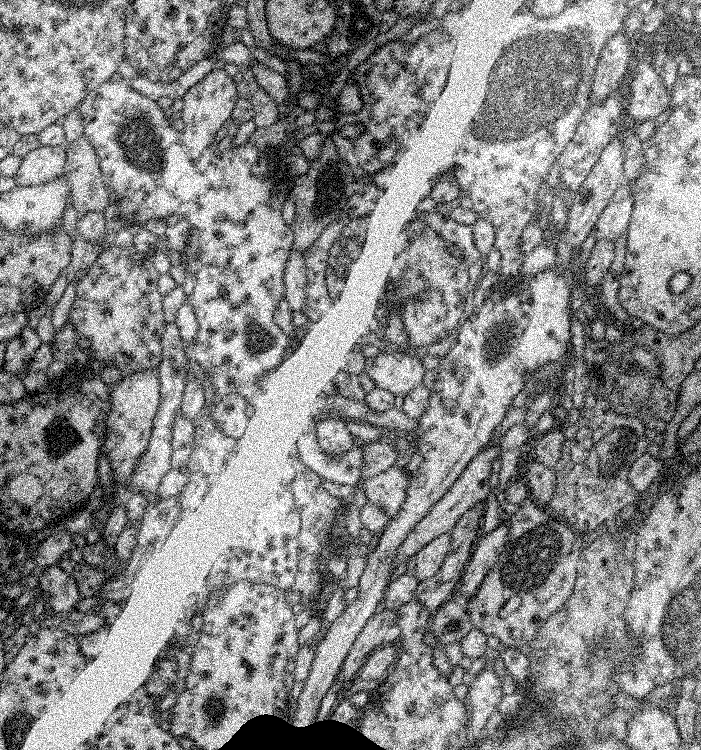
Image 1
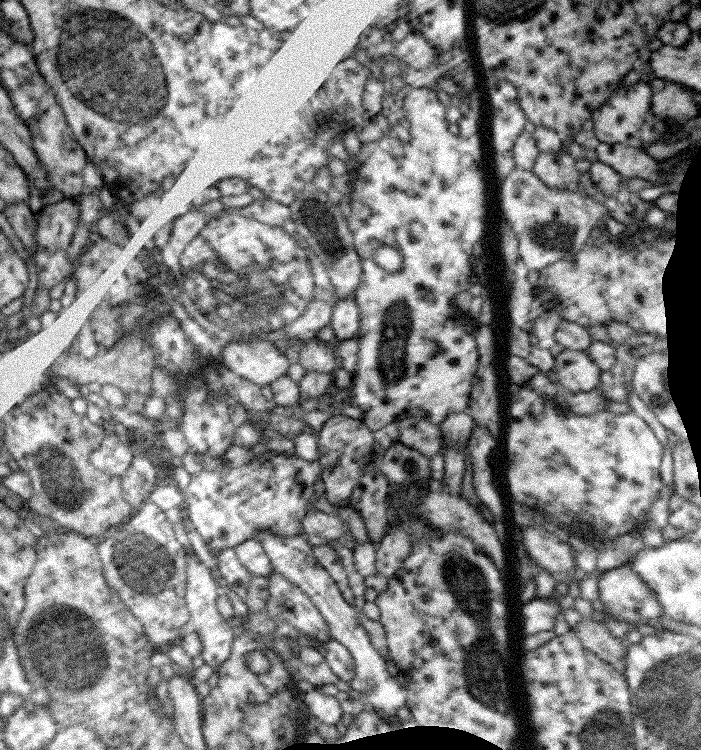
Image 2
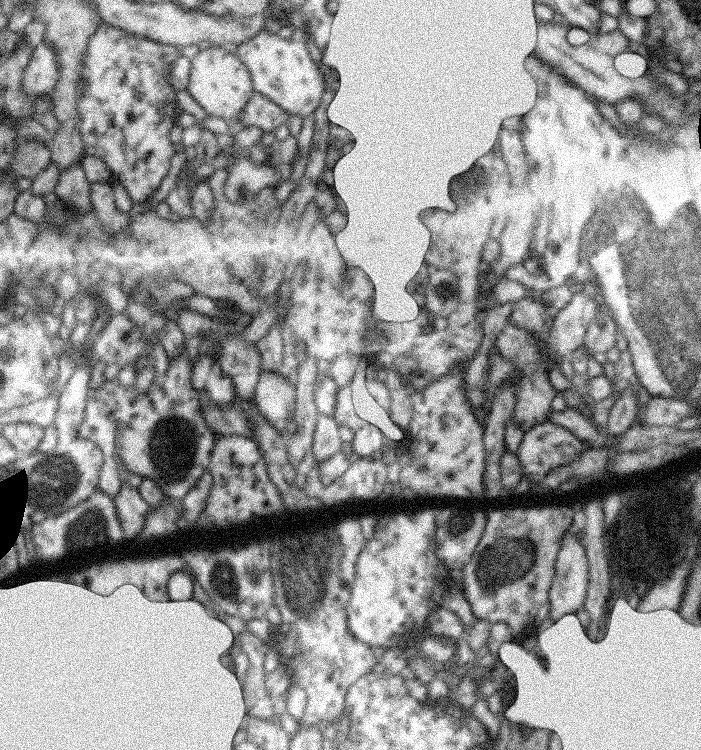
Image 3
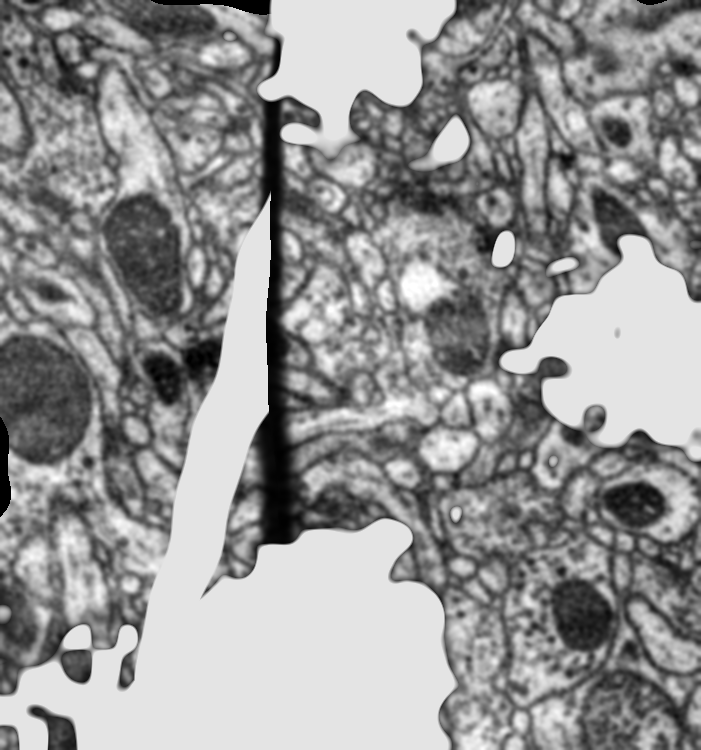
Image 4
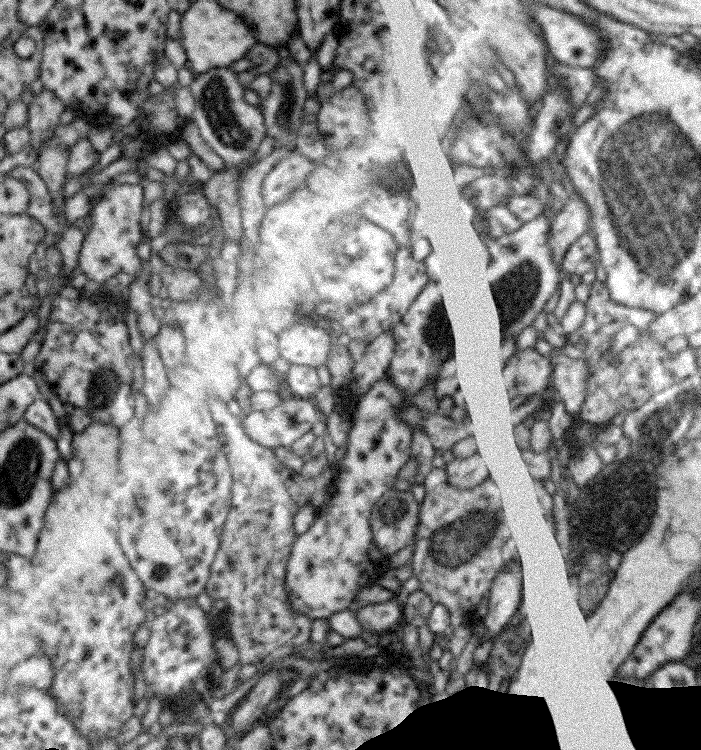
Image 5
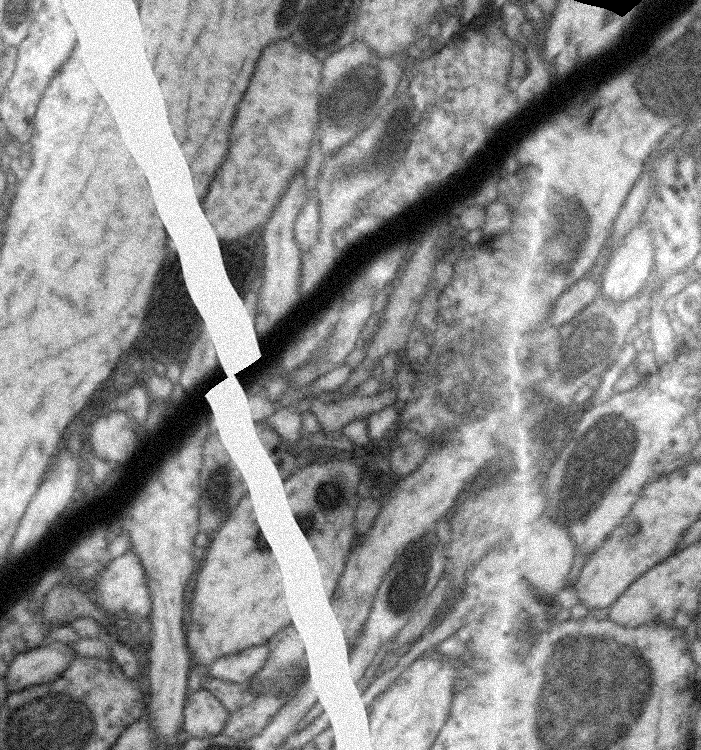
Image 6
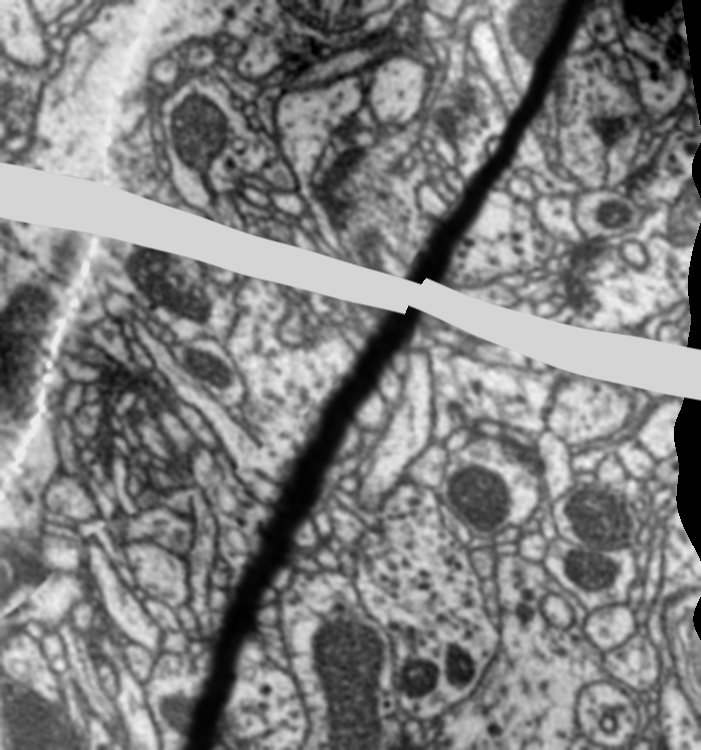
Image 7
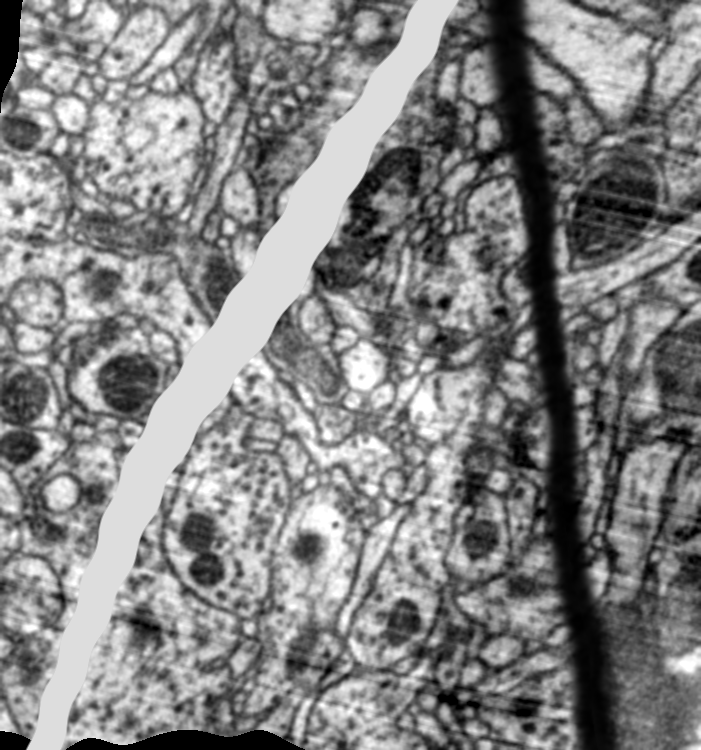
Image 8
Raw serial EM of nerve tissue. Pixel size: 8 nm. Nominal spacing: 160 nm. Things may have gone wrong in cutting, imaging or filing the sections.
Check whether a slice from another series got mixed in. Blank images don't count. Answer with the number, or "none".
6

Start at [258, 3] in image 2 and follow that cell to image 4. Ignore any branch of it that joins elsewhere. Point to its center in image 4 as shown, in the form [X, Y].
[496, 107]

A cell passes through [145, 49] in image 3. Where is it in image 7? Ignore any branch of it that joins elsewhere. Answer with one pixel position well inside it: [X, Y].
[480, 114]

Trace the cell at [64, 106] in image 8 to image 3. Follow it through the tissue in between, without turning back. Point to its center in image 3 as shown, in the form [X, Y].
[15, 234]

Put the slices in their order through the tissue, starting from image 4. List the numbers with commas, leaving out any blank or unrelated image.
4, 8, 7, 3, 5, 1, 2

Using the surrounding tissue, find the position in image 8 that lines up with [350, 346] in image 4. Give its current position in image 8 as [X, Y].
[452, 270]

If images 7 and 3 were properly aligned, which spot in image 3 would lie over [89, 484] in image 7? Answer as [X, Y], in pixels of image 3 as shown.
[616, 404]

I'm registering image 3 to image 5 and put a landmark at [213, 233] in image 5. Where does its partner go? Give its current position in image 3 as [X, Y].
[247, 284]

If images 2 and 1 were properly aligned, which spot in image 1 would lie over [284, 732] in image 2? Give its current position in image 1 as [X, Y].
[394, 737]

